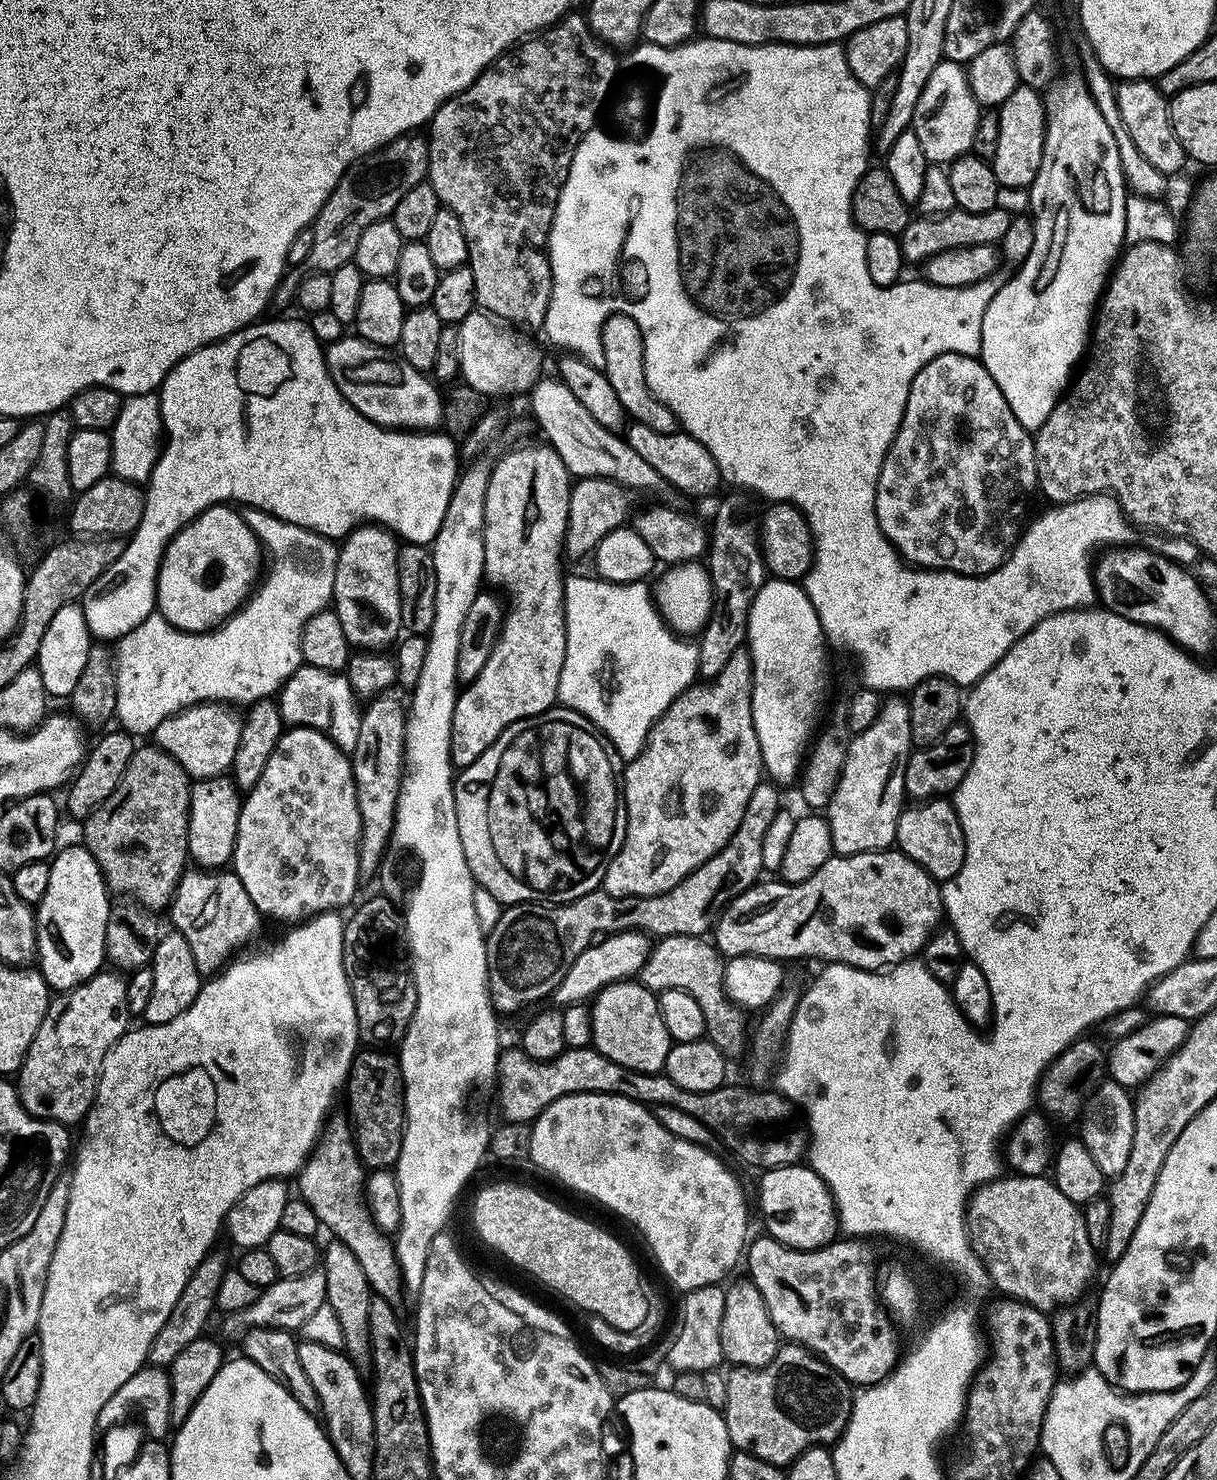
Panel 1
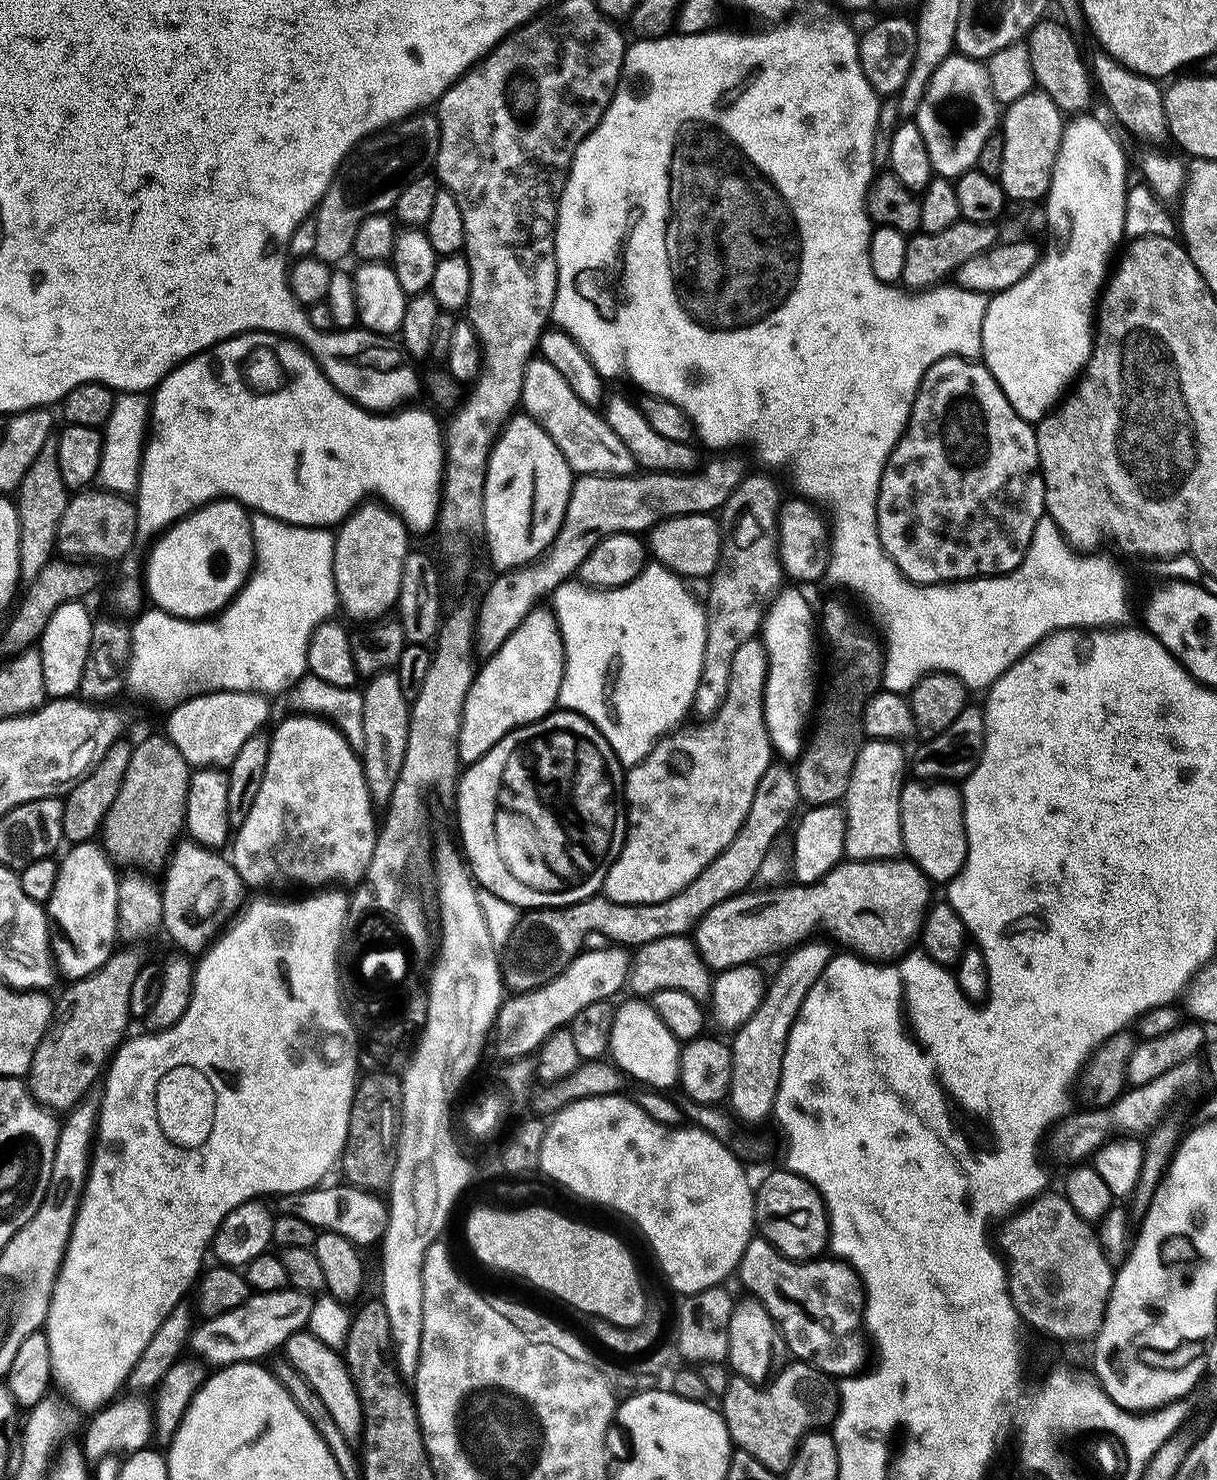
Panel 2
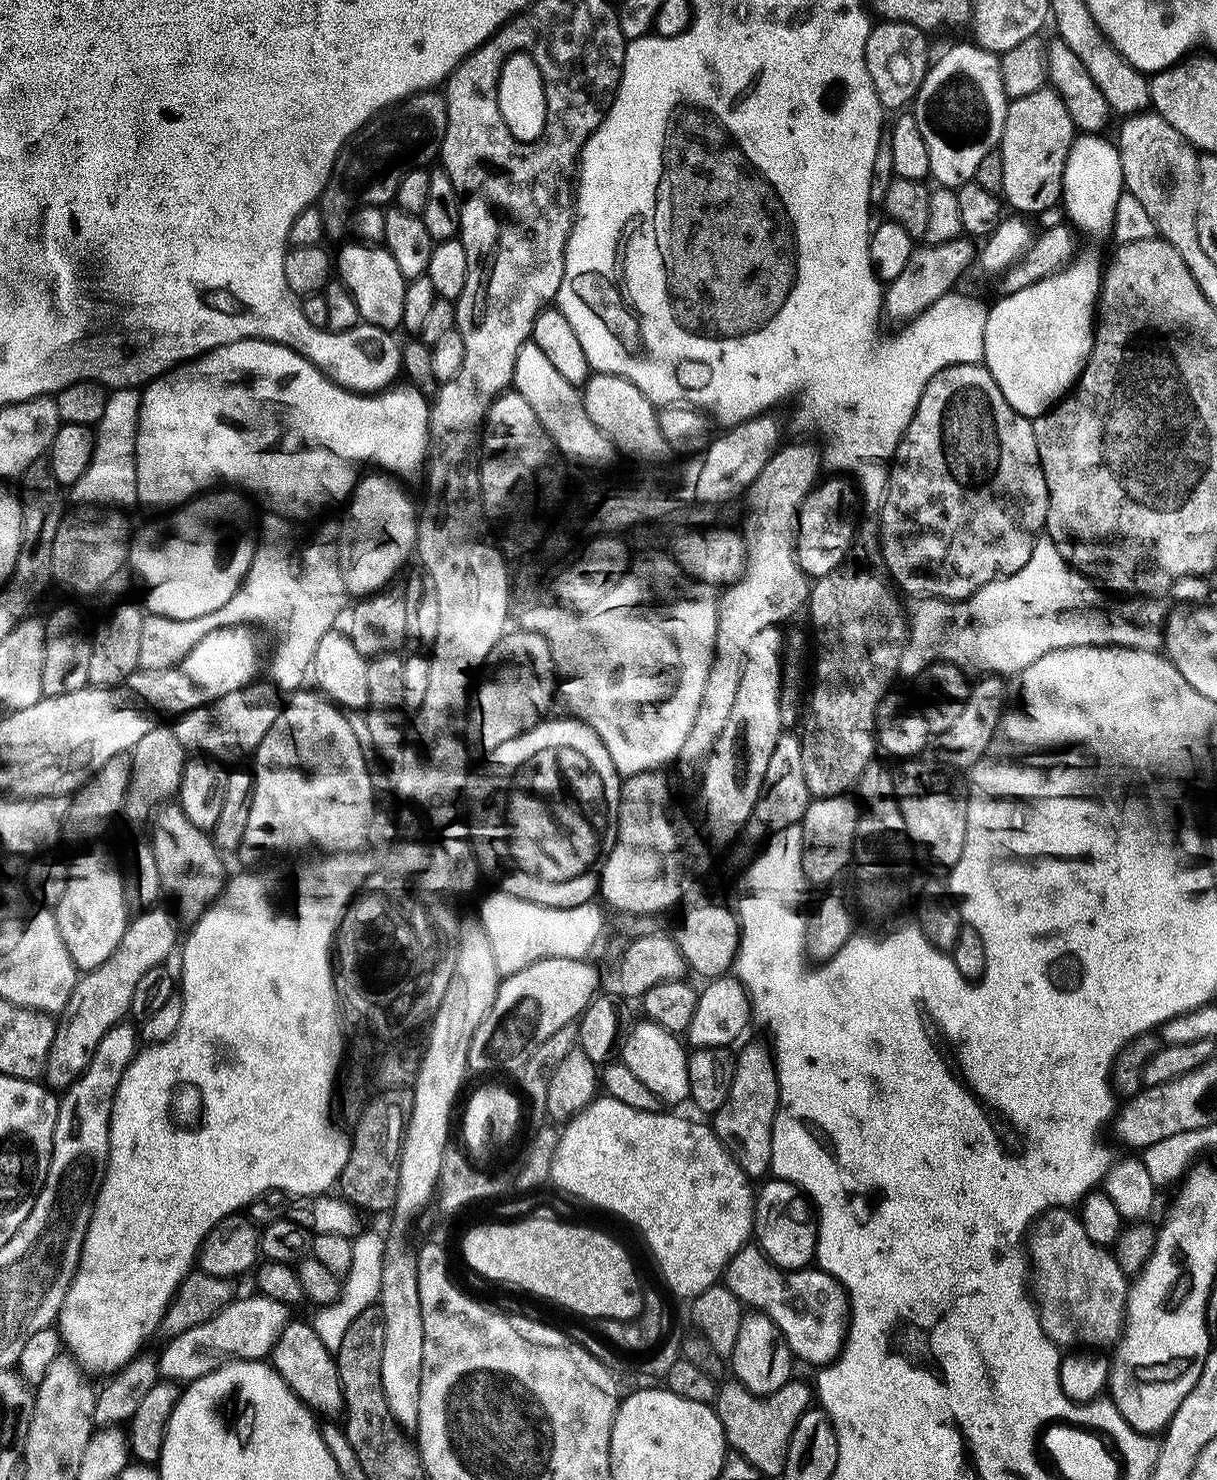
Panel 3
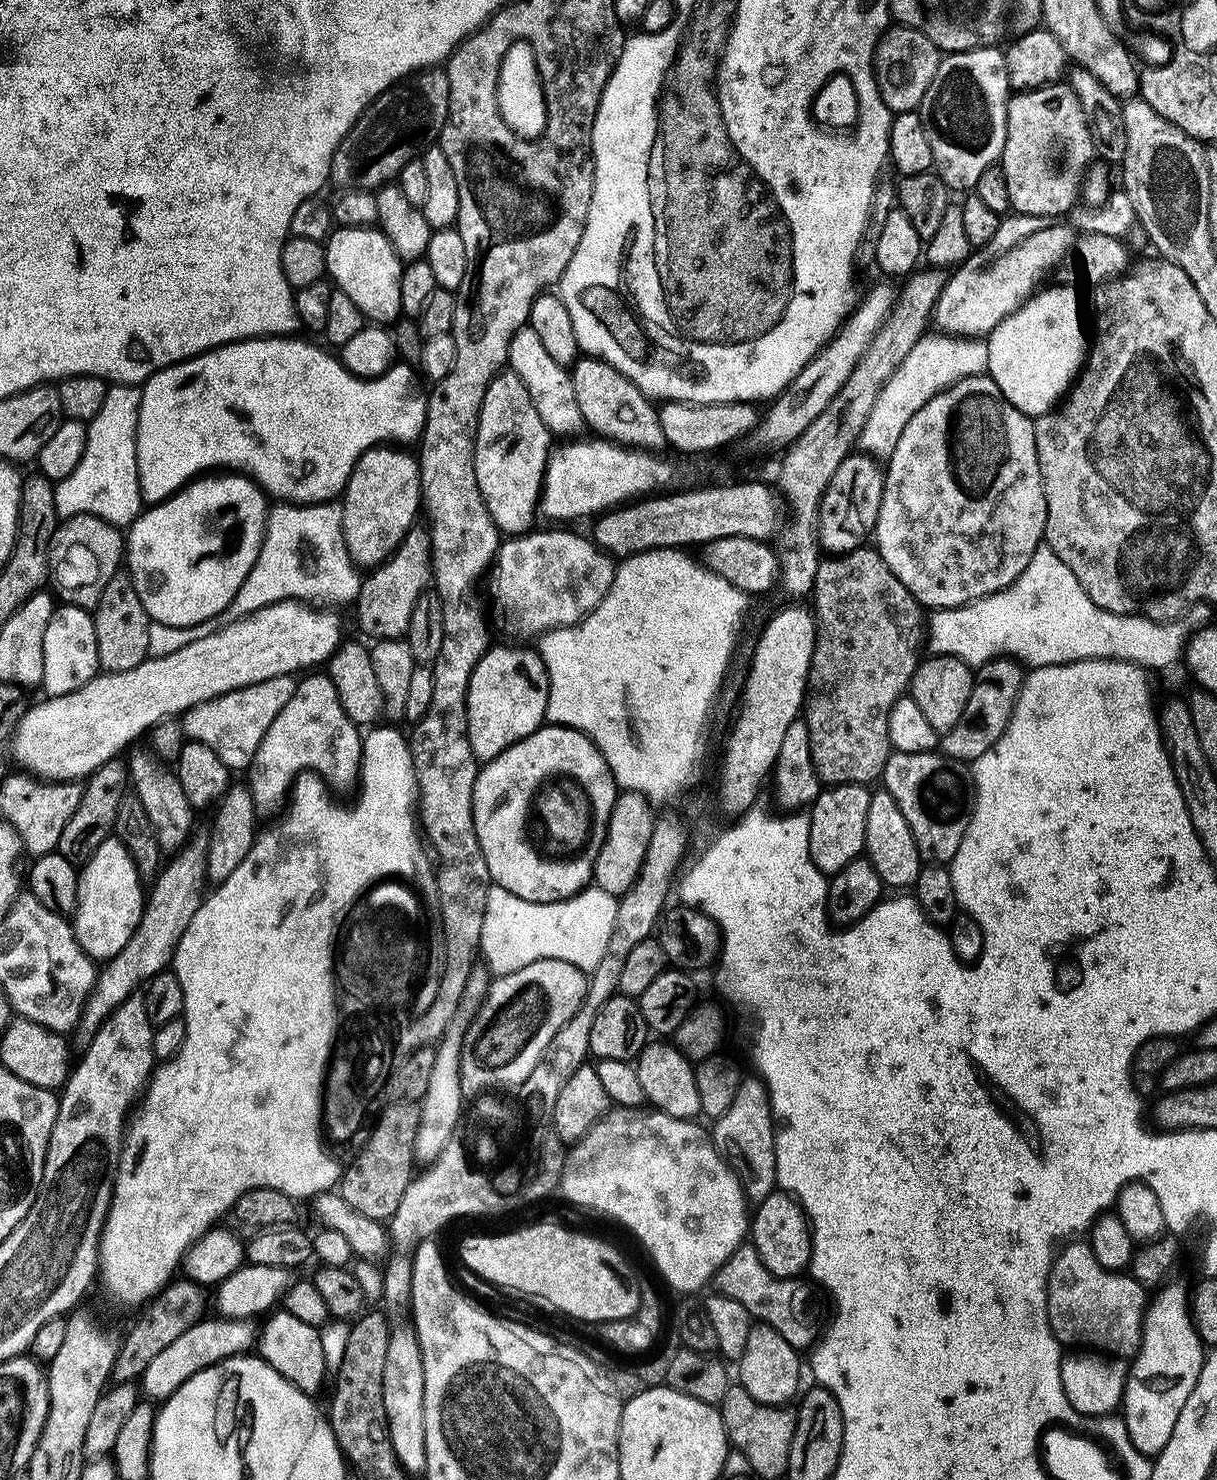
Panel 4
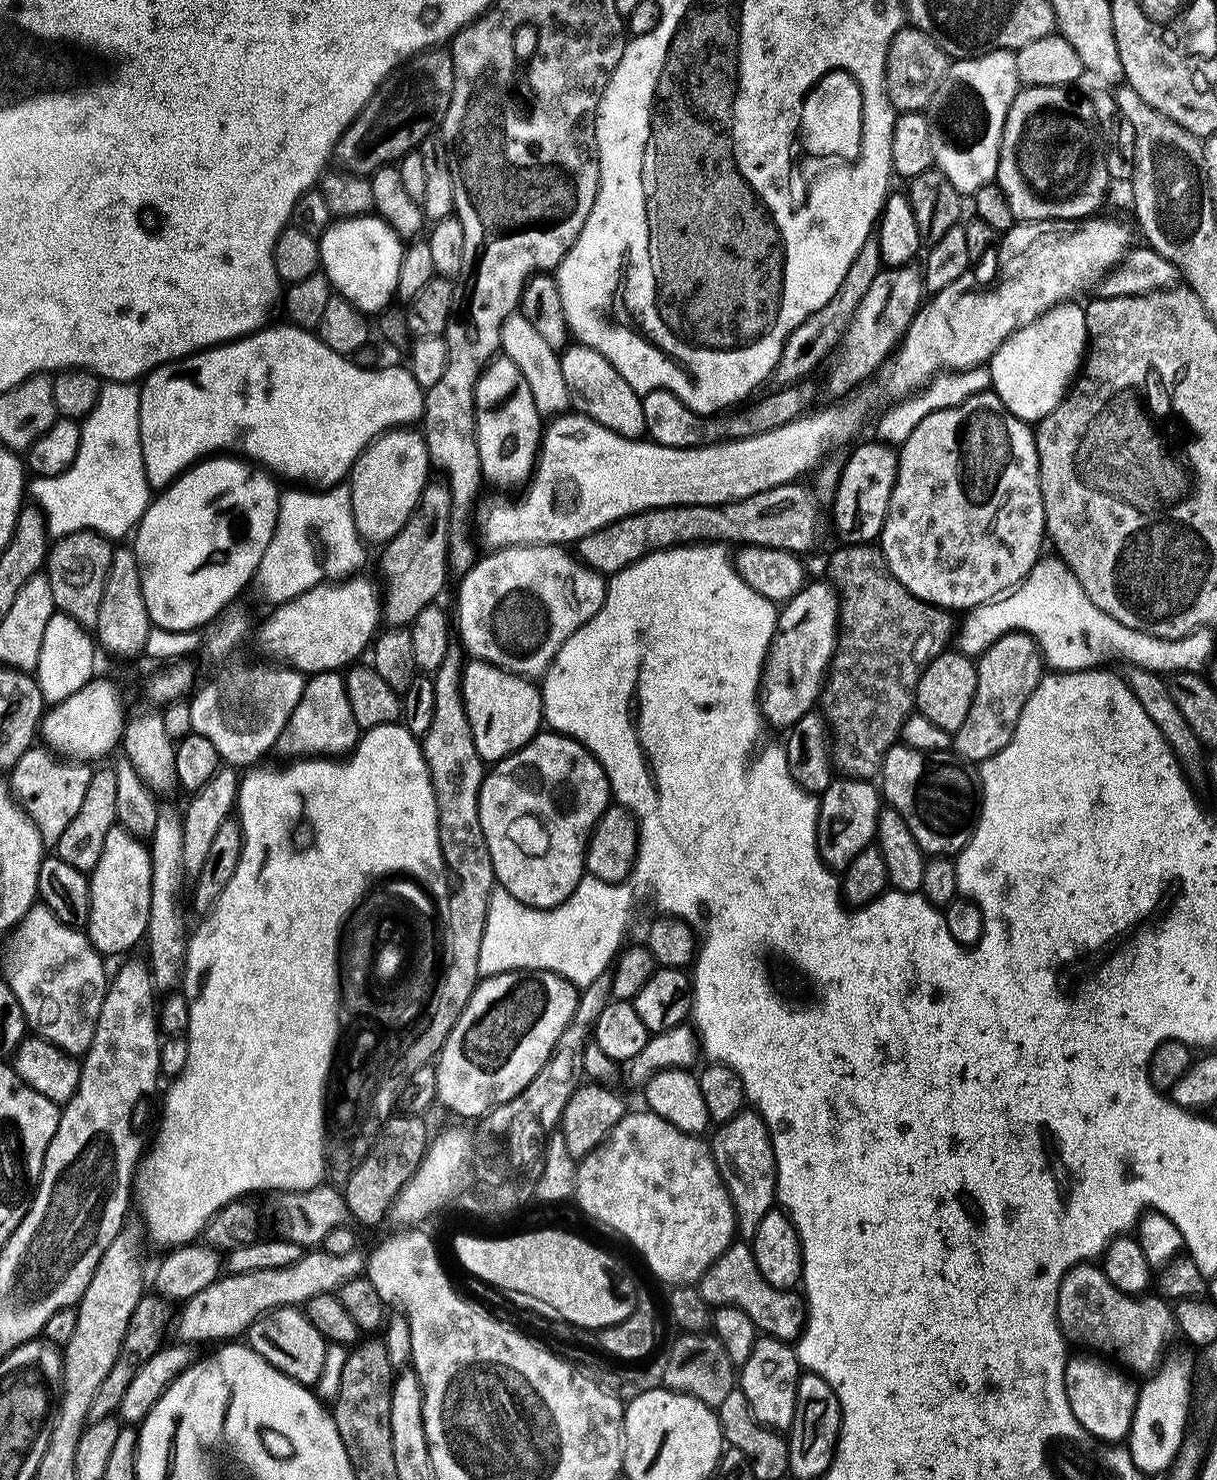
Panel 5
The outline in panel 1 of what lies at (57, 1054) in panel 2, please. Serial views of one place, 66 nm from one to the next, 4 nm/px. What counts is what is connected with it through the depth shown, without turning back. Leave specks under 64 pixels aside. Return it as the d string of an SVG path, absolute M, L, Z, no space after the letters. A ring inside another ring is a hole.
M101 970L86 983L53 999L42 1022L42 1030L38 1030L38 1038L34 1038L34 1046L30 1046L18 1073L20 1101L30 1115L65 1126L80 1126L88 1119L88 1113L96 1102L96 1091L100 1089L100 1075L106 1058L130 1031L127 988L128 980L119 971Z

